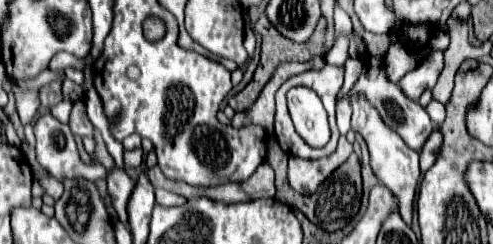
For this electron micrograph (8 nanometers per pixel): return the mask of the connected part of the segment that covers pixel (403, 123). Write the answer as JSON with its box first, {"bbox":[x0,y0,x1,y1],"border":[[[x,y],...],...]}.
{"bbox":[336,59,434,151],"border":[[[370,59],[370,61],[366,63],[366,67],[362,69],[362,73],[360,73],[358,81],[354,83],[354,87],[336,103],[336,123],[338,123],[340,135],[346,135],[348,129],[350,129],[350,115],[352,115],[350,99],[352,99],[354,95],[360,95],[360,93],[378,109],[378,113],[382,115],[384,123],[386,123],[392,131],[396,131],[396,133],[404,139],[404,143],[406,143],[408,147],[412,147],[414,151],[420,151],[420,147],[424,145],[424,141],[426,141],[428,135],[432,133],[434,125],[432,125],[432,121],[430,121],[426,109],[424,109],[420,103],[408,99],[398,85],[390,83],[390,79],[386,77],[384,61],[382,61],[382,59]]]}

